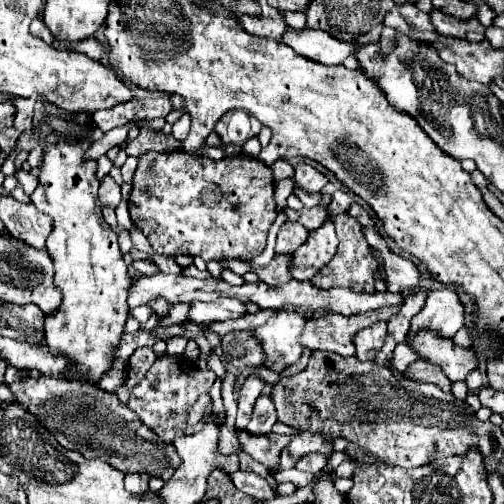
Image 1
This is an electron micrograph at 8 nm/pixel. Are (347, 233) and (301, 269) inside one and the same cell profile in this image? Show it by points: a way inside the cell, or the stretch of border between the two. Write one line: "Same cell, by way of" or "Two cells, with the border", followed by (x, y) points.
Two cells, with the border (311, 281), (315, 273), (318, 273), (326, 264), (329, 264), (330, 260), (336, 255), (339, 240), (333, 222)

